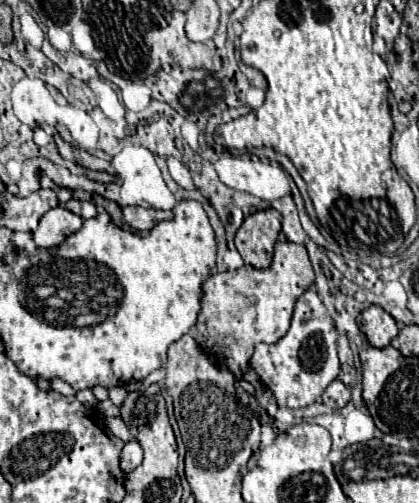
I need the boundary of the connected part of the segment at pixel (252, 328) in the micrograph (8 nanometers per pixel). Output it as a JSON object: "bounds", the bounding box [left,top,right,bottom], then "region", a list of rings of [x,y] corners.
{"bounds":[195,241,315,379],"region":[[[279,241],[275,245],[273,263],[267,269],[243,265],[241,269],[211,275],[203,283],[201,313],[195,323],[195,339],[201,349],[225,363],[225,367],[241,379],[251,359],[255,341],[275,343],[291,325],[291,313],[297,297],[315,281],[315,273],[305,245]]]}

